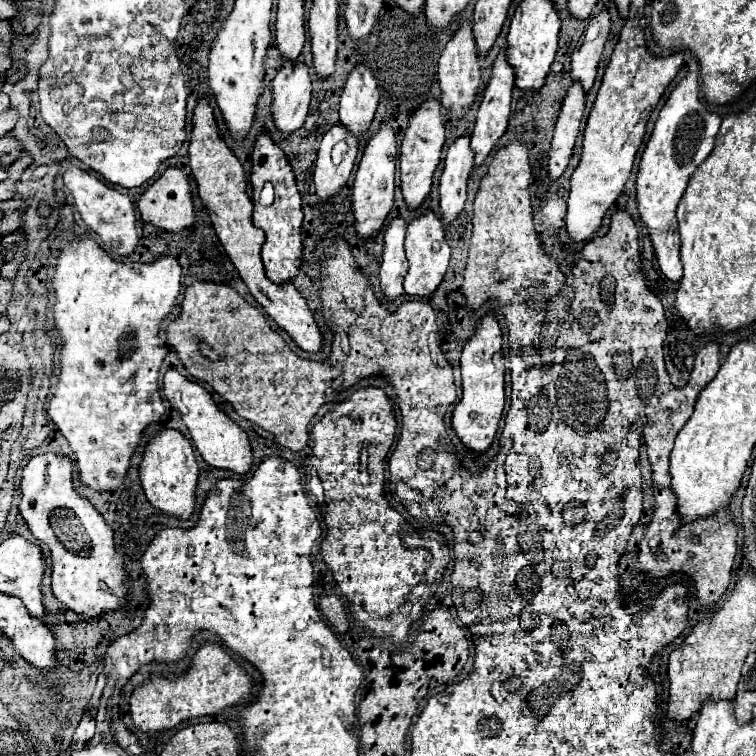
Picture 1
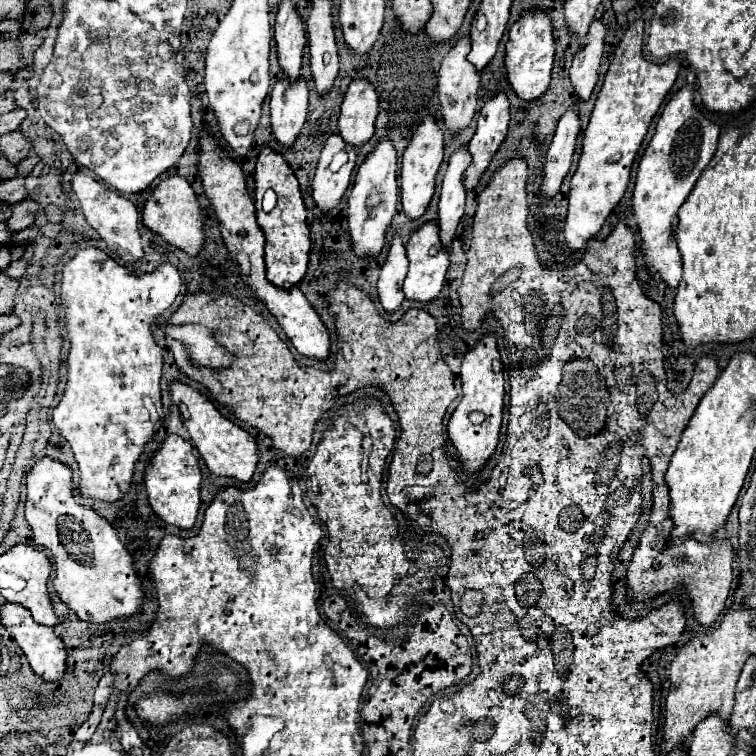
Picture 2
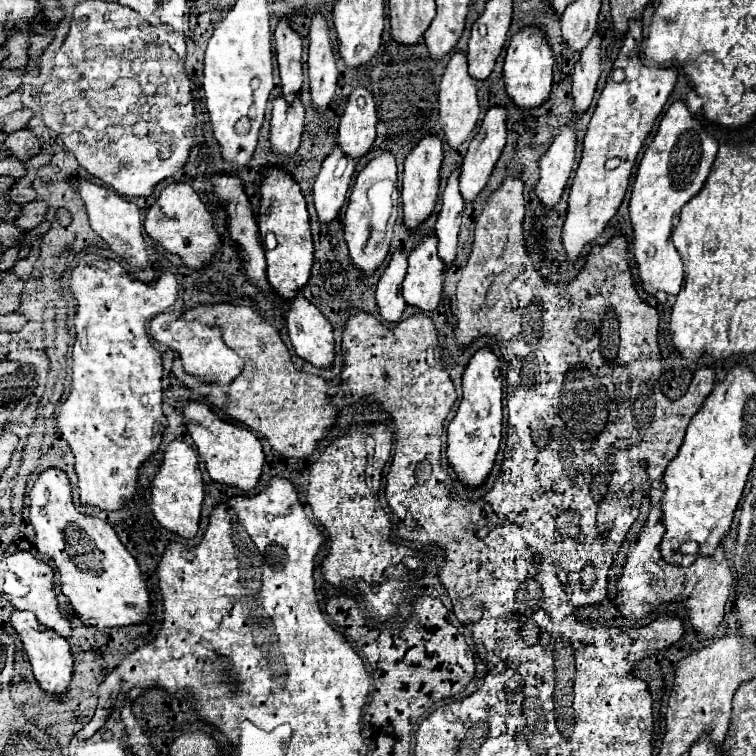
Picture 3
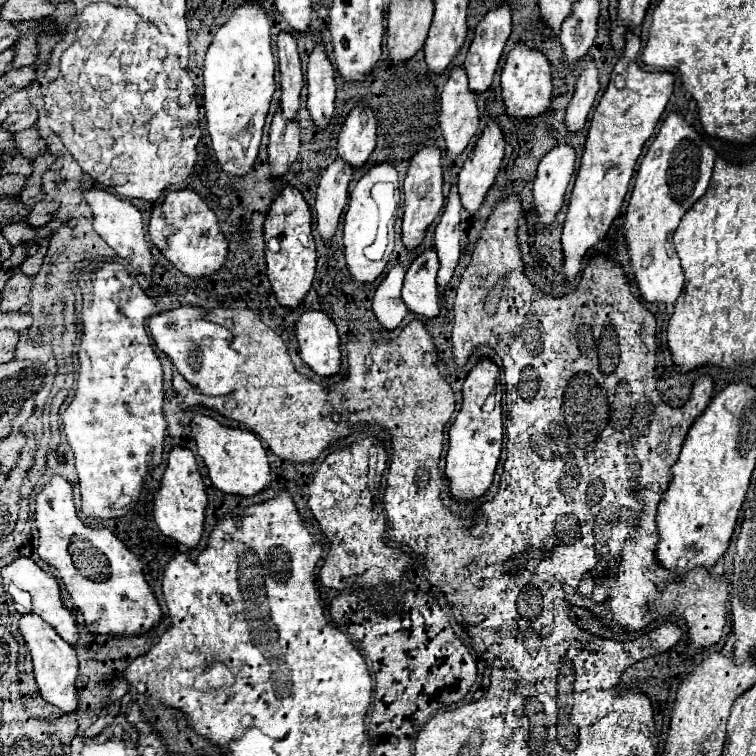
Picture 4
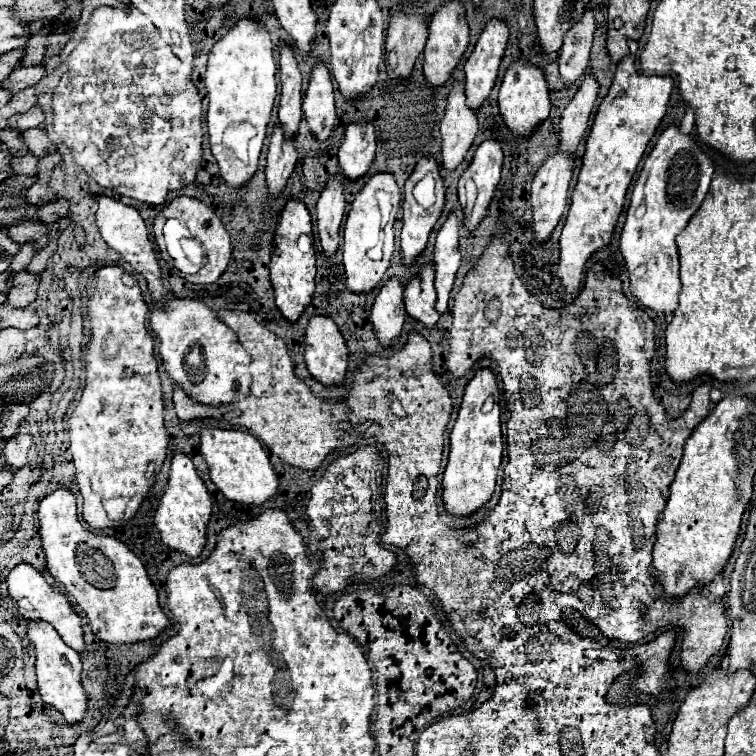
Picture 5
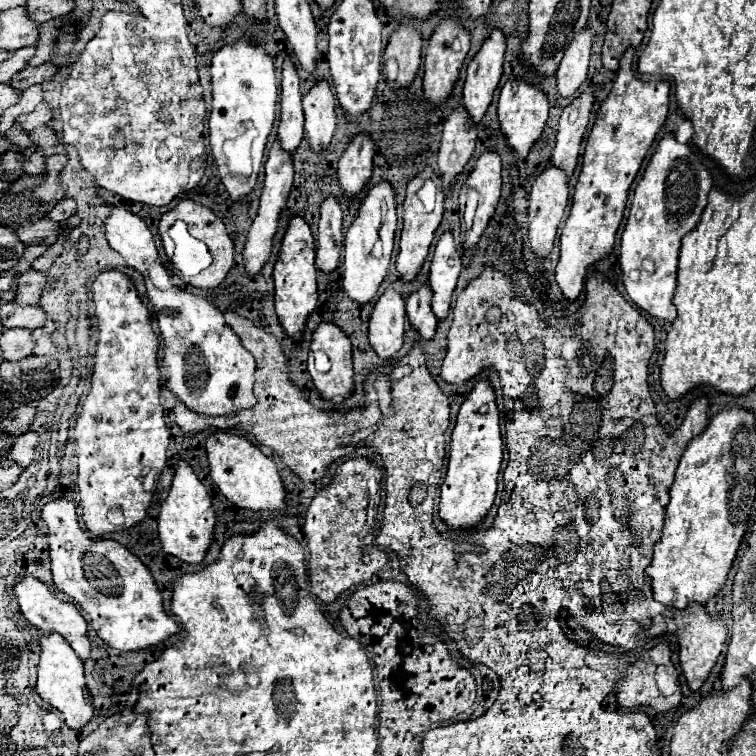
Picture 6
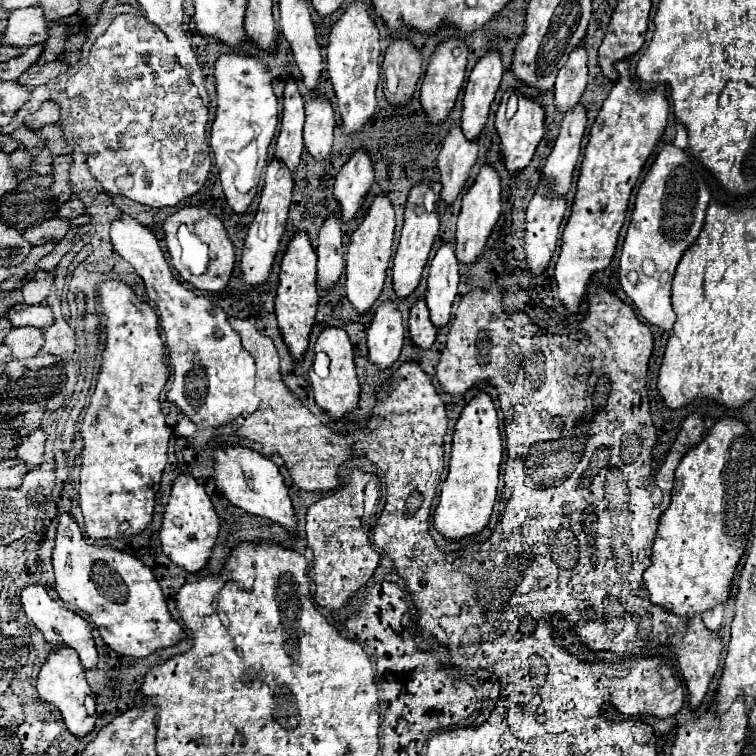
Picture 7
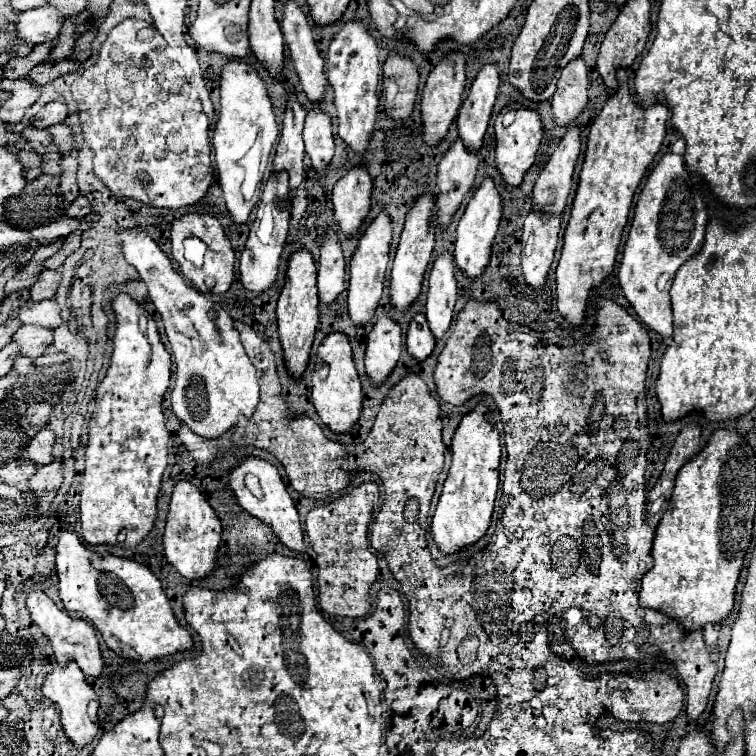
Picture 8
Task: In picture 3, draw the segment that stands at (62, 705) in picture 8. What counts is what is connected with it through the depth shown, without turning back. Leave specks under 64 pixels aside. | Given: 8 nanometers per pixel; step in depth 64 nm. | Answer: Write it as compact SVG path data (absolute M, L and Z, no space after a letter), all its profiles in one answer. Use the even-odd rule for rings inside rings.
M14 610L12 626L14 626L14 630L18 632L18 636L20 636L22 644L24 644L24 650L26 650L26 654L30 658L30 664L32 664L32 670L34 670L34 678L40 684L40 688L46 694L52 694L52 696L66 694L70 678L72 678L72 672L74 672L74 658L72 658L68 640L58 636L54 630L44 628L36 620L36 614L32 614L32 612Z

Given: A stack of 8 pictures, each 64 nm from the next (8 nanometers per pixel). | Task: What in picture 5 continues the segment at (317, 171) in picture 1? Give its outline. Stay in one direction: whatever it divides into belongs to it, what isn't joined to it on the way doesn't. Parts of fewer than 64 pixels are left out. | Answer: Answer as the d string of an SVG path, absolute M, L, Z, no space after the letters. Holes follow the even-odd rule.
M344 176L332 178L322 192L318 204L316 204L316 216L318 216L318 238L320 238L320 250L324 258L332 258L340 244L340 224L344 218Z

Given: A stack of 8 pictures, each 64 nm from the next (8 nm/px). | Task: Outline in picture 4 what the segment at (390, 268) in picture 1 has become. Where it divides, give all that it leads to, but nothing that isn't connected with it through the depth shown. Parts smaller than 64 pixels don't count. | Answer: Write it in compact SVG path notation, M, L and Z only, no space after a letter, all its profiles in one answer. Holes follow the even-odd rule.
M394 266L382 284L378 286L374 300L372 300L372 312L376 314L380 326L384 330L396 330L404 316L408 314L408 308L400 296L402 290L402 280L404 280L404 268Z

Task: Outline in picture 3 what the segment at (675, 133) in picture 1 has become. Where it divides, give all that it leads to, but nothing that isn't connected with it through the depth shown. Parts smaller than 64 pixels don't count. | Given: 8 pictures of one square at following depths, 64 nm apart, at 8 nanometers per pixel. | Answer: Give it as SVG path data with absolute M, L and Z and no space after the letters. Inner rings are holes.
M674 102L660 120L658 134L654 136L638 164L636 180L630 194L630 222L634 232L632 252L638 264L642 288L650 296L656 296L658 292L676 296L682 288L682 260L670 236L680 220L682 206L688 204L702 190L716 158L716 152L718 144L708 134L706 126L702 126L694 116L690 116L684 102Z

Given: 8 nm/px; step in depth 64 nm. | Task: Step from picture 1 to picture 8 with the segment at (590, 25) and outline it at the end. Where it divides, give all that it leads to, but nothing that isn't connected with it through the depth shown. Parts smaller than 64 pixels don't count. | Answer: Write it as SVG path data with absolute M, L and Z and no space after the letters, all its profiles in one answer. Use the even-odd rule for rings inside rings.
M572 126L568 128L566 136L550 156L546 168L540 172L536 184L534 184L534 196L532 206L536 212L546 210L548 200L548 188L556 188L556 204L550 206L550 214L562 214L570 188L572 188L572 174L574 166L580 154L580 128Z

